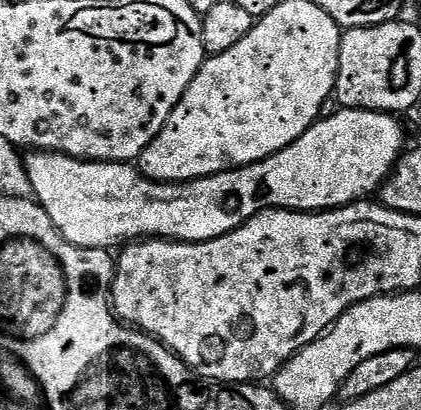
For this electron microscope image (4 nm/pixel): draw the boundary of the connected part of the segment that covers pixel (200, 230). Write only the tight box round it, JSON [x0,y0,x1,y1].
[24,108,405,250]

